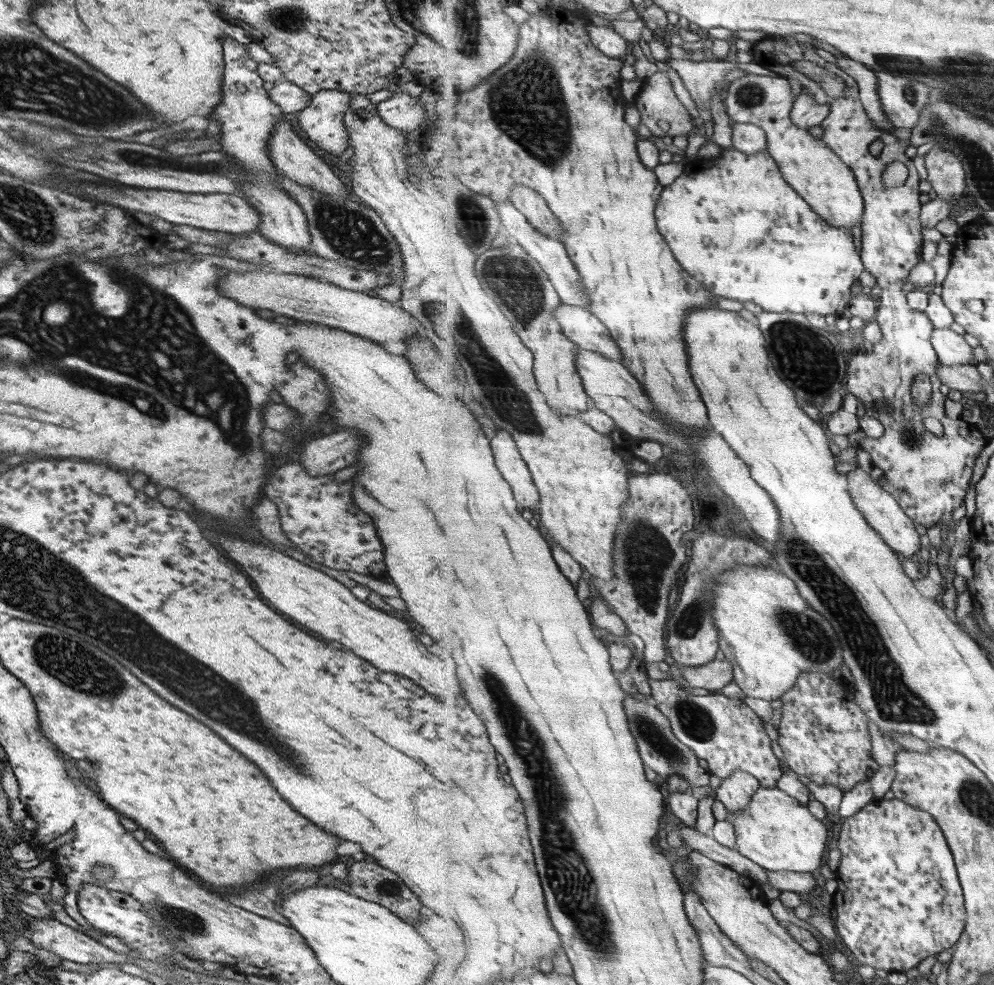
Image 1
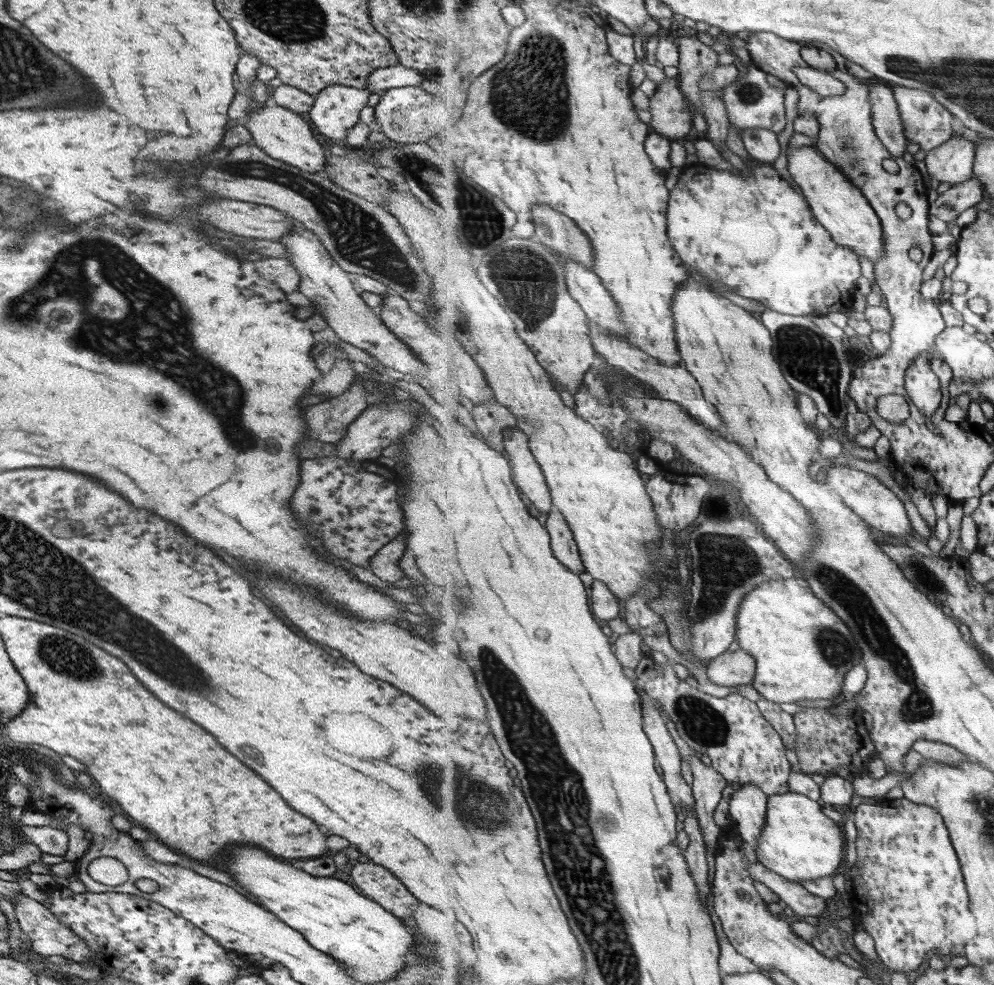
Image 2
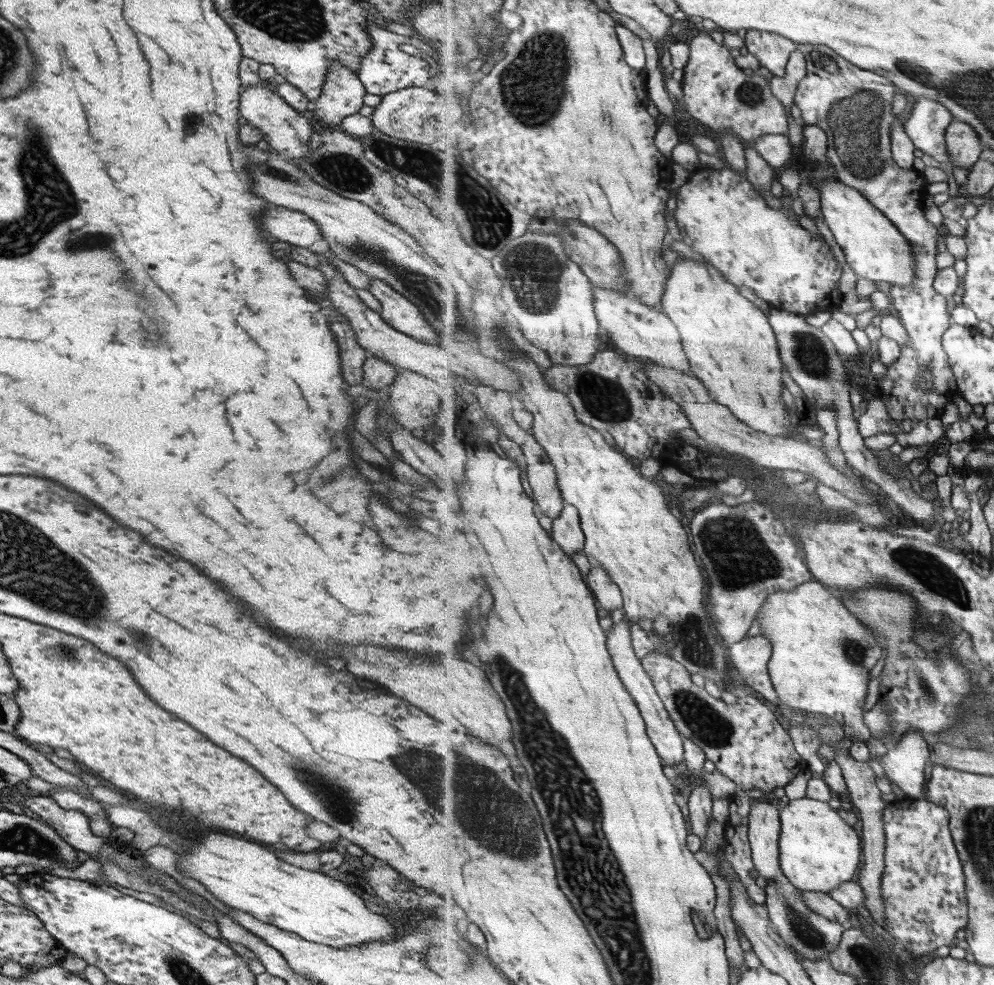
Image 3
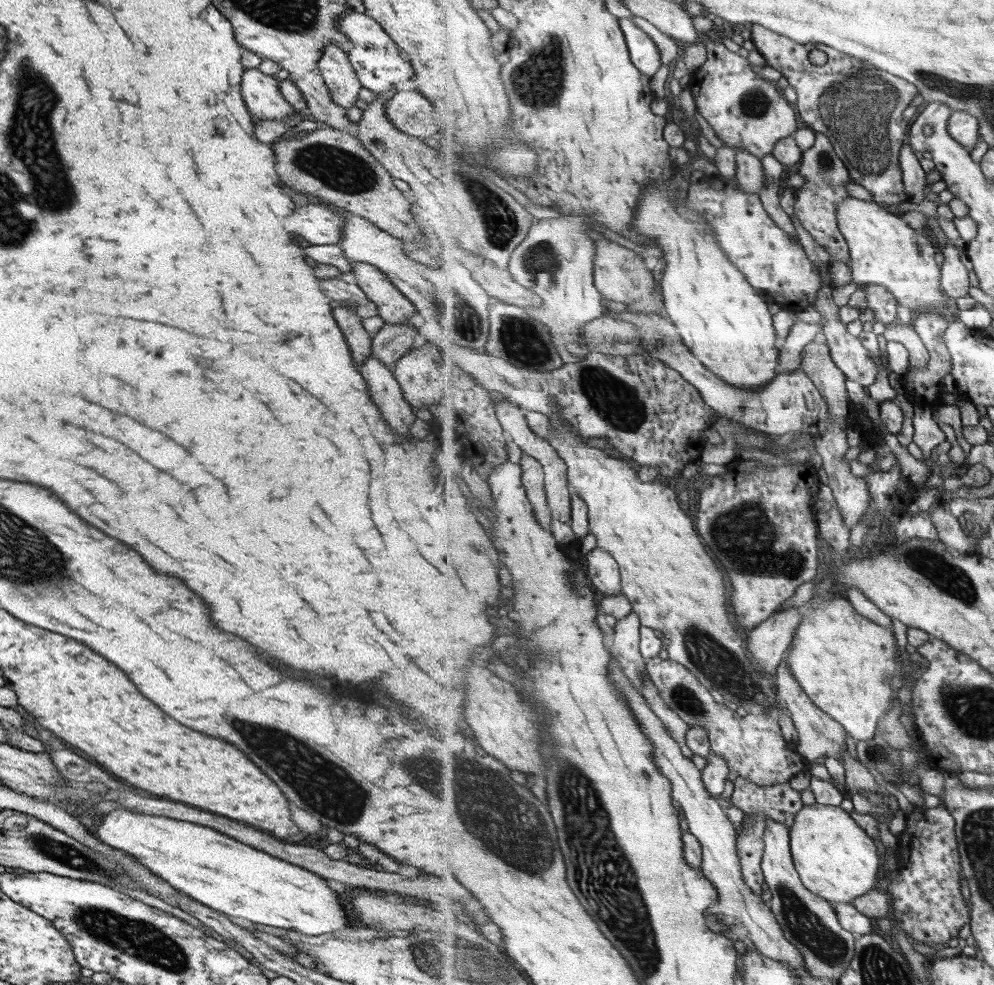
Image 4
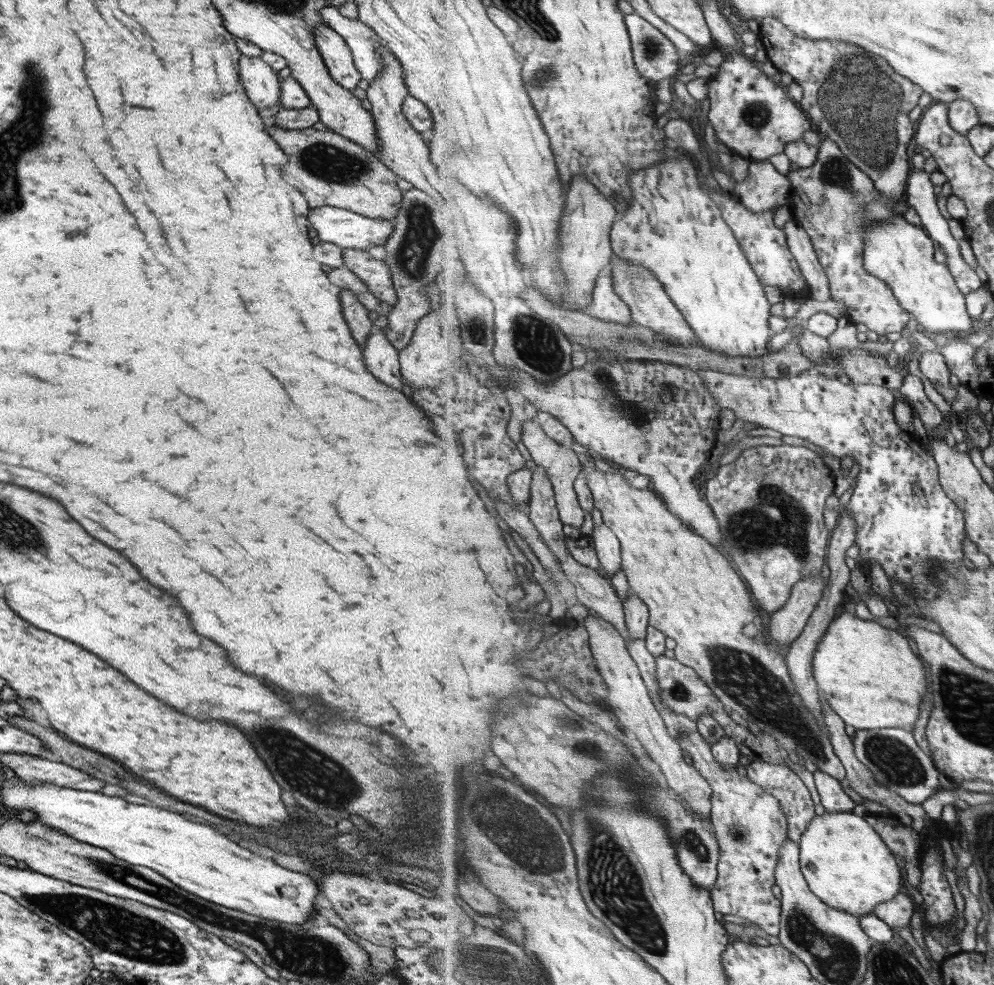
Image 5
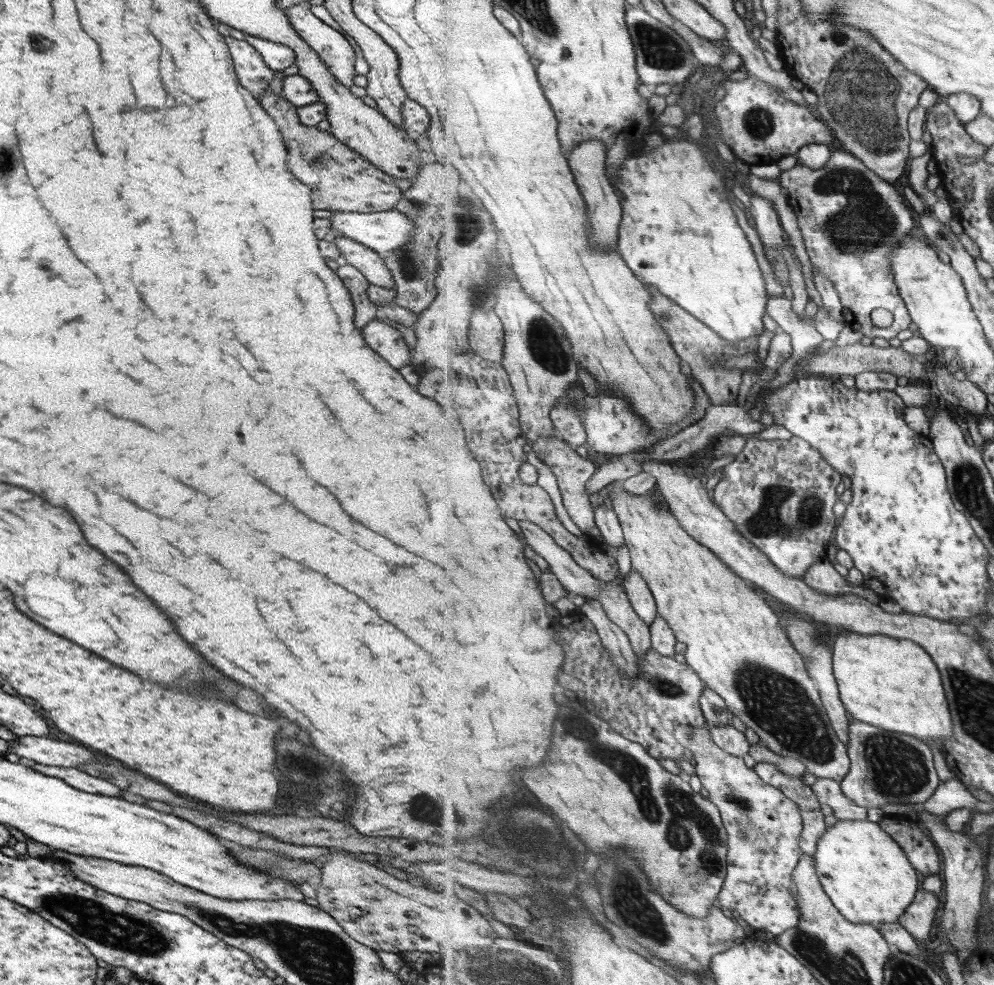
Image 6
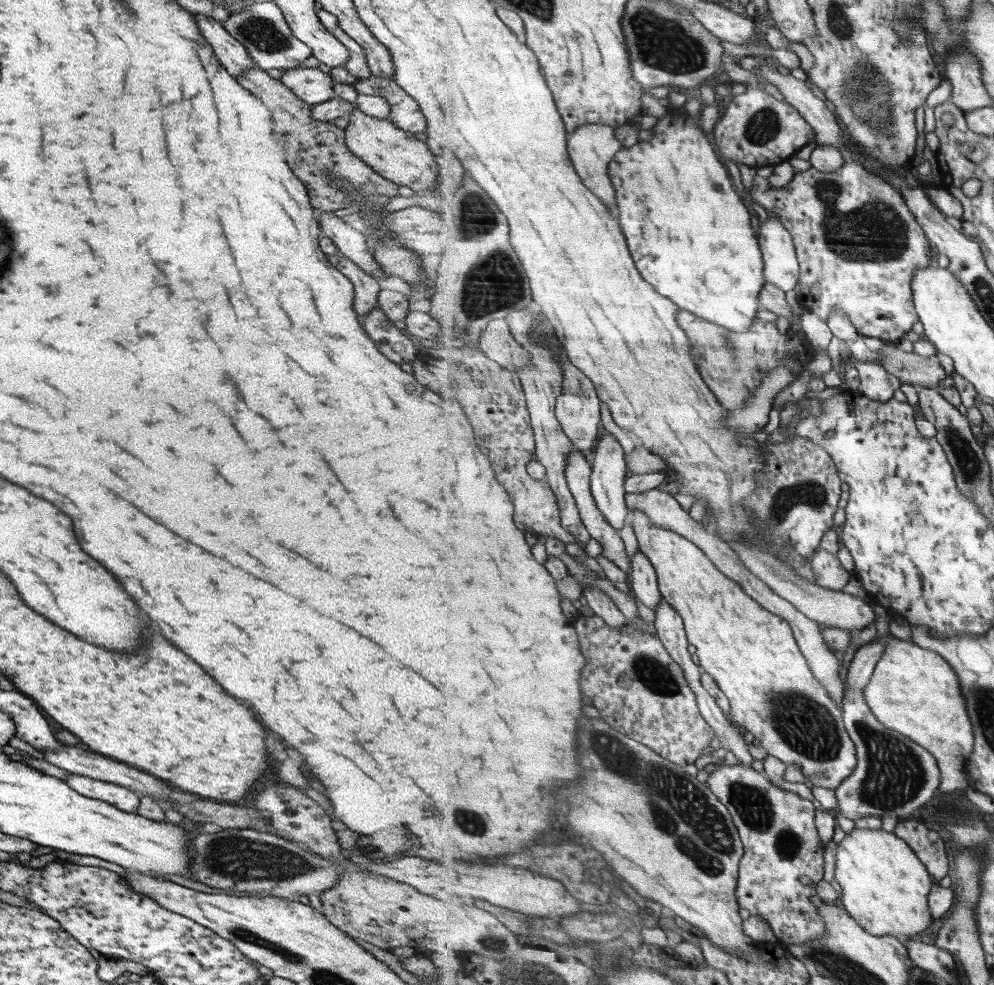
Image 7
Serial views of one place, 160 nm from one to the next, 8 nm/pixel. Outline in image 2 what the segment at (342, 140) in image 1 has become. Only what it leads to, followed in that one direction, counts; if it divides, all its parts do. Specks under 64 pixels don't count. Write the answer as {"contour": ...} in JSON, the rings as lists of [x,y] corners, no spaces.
{"contour":[[[338,84],[326,86],[314,95],[308,113],[309,122],[319,134],[331,140],[341,140],[358,122],[359,110],[366,106],[370,93],[366,88],[358,89]]]}

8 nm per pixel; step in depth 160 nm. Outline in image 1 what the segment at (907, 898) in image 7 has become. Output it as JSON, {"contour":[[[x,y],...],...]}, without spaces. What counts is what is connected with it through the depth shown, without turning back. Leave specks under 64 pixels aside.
{"contour":[[[761,786],[747,809],[742,812],[728,811],[726,819],[734,826],[735,848],[766,870],[810,873],[819,870],[827,858],[827,826],[807,805],[779,787]]]}

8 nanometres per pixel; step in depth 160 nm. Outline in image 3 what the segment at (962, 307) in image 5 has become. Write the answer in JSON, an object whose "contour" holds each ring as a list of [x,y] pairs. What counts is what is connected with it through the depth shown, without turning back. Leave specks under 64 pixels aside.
{"contour":[[[817,180],[815,190],[822,197],[822,211],[847,263],[857,277],[899,286],[912,286],[916,281],[916,258],[910,240],[897,225],[858,189],[831,181]]]}

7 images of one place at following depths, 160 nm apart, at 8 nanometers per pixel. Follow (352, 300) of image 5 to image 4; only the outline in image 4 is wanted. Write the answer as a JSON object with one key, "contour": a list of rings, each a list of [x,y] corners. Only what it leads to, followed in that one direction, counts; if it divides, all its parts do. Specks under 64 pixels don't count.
{"contour":[[[335,307],[332,315],[351,350],[353,362],[359,366],[371,354],[371,335],[361,326],[361,317],[349,307]]]}

